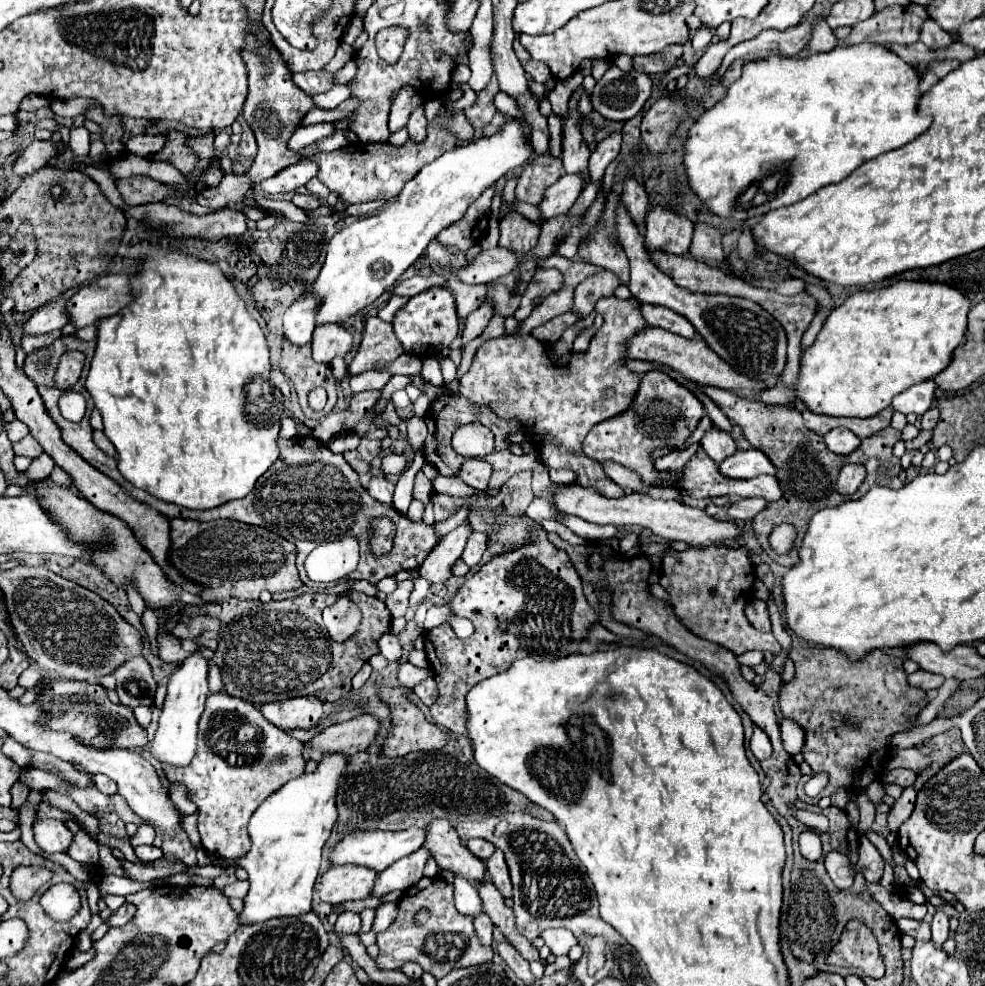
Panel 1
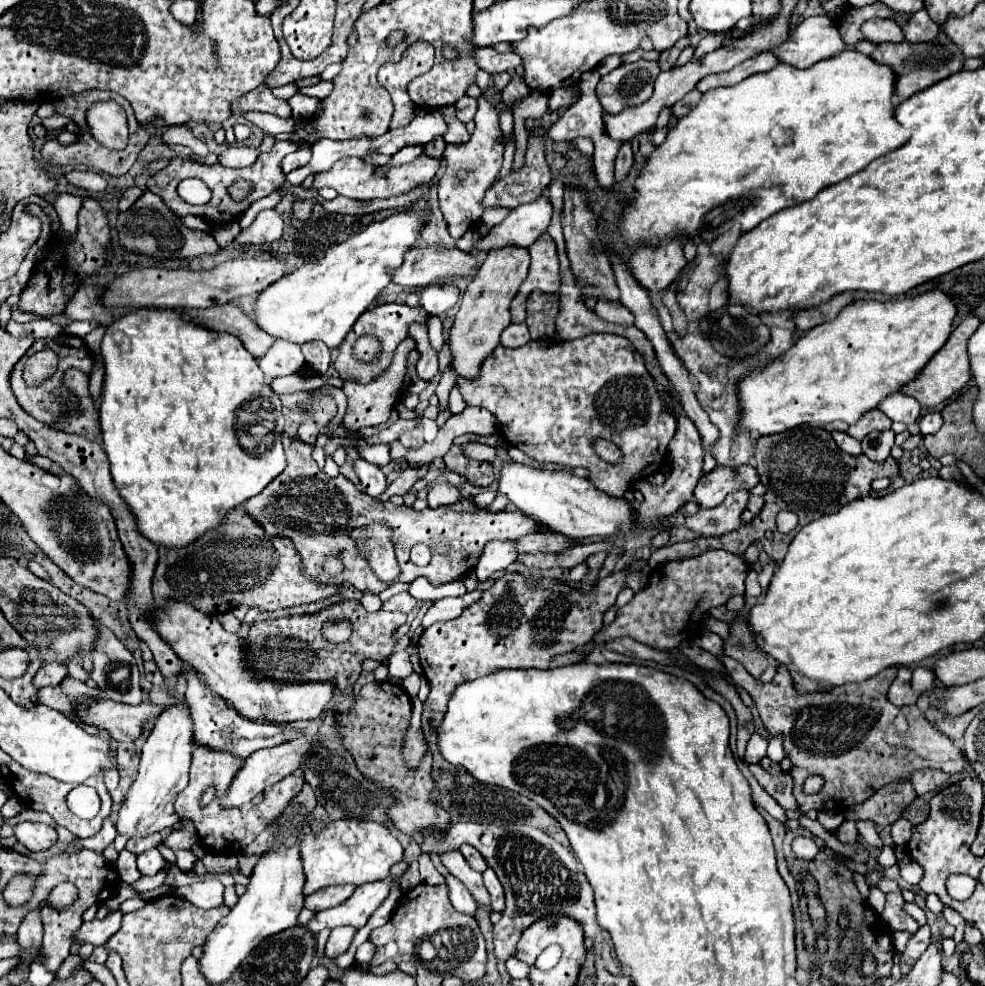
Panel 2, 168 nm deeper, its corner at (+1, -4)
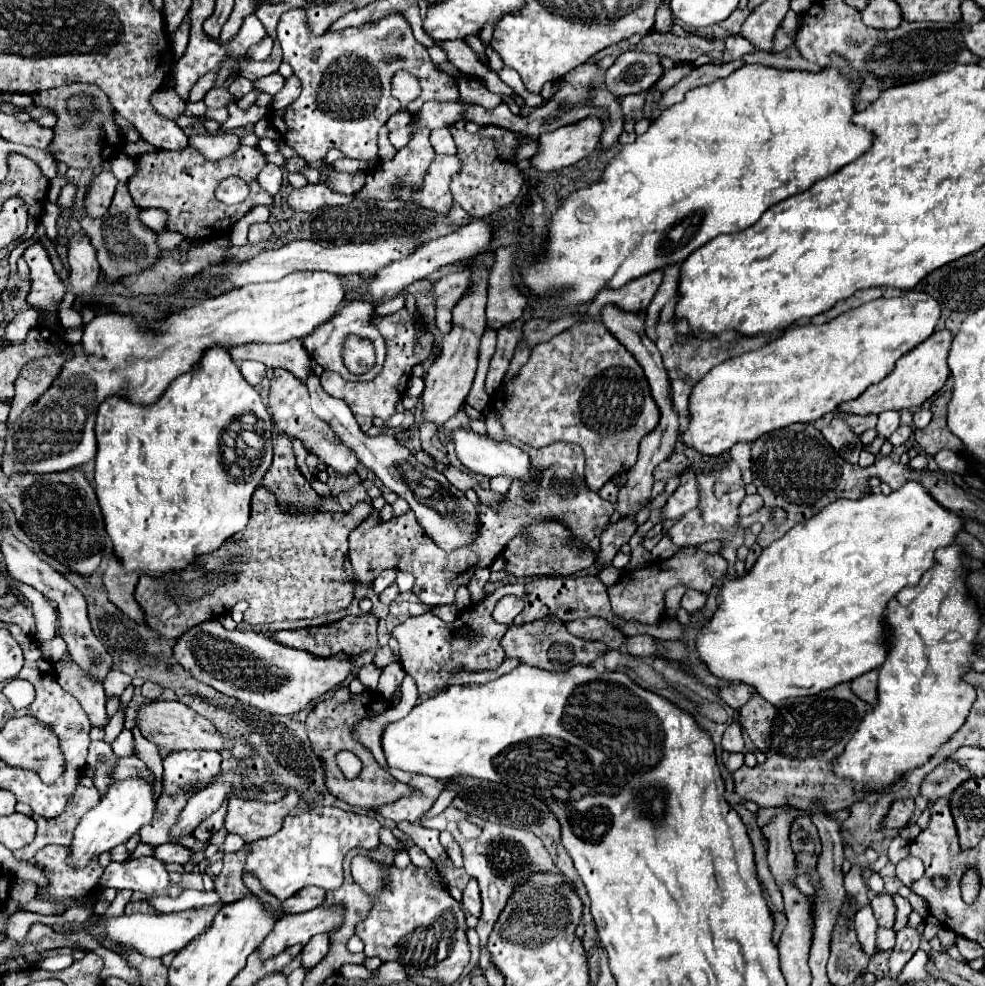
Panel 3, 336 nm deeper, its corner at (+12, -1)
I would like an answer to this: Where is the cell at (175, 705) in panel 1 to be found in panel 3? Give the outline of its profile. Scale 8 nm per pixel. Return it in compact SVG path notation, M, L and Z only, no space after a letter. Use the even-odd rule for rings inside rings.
M127 778L115 782L115 786L111 786L111 790L101 798L101 802L79 820L73 832L73 840L69 844L67 864L71 868L85 868L99 854L119 846L121 842L131 838L131 834L139 832L139 826L151 822L155 806L157 804L153 800L153 784L141 778Z

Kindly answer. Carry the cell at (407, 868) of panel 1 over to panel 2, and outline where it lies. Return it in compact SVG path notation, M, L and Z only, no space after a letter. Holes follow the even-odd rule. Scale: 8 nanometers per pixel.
M386 877L384 881L374 881L360 885L354 895L344 901L342 905L334 909L326 909L316 913L312 921L306 923L308 929L312 929L314 935L318 935L324 927L338 927L338 925L352 925L356 929L364 927L368 917L382 905L382 901L388 897L392 887L392 877Z

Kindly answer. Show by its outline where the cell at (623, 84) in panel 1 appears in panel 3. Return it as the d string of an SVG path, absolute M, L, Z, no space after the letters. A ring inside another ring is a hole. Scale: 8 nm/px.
M623 52L615 64L607 70L605 82L613 94L629 96L641 94L655 86L655 82L663 76L663 66L657 54L649 52Z

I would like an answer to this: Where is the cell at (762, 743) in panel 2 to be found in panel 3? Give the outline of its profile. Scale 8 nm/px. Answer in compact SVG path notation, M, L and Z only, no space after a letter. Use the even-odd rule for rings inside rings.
M723 752L721 758L723 758L723 764L727 766L729 772L735 772L743 766L743 754L741 752Z

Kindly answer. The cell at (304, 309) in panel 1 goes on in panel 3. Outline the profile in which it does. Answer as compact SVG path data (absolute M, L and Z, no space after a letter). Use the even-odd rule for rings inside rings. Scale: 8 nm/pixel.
M245 360L245 362L241 362L241 374L243 374L243 378L251 384L251 386L257 386L263 378L265 378L265 366L263 366L263 362L255 362L255 360Z

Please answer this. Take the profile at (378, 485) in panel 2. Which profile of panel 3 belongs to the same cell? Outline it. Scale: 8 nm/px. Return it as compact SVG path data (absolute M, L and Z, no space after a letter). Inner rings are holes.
M275 370L269 384L271 384L271 390L269 390L269 412L273 416L273 422L275 422L277 430L281 434L299 438L303 442L303 448L309 454L313 454L319 462L331 466L333 470L339 470L343 474L349 474L351 470L355 470L355 466L357 466L359 460L353 454L353 450L349 450L347 446L343 446L343 442L329 428L329 424L323 422L319 416L313 414L313 410L309 406L307 386L301 384L297 378L293 378L293 374L287 374L287 370Z

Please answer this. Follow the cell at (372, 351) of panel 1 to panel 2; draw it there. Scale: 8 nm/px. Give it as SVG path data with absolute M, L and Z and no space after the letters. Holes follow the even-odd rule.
M404 339L400 345L398 345L398 349L394 351L394 357L392 357L392 363L390 363L390 367L382 373L382 375L378 375L378 377L374 377L370 383L358 383L358 381L354 381L354 379L346 379L344 381L344 385L342 385L342 391L346 393L346 397L348 397L348 409L346 409L346 415L344 415L344 419L342 419L342 427L344 429L348 429L348 431L360 431L360 429L366 429L366 427L374 427L374 425L382 425L382 423L386 423L388 421L388 417L390 417L390 411L396 407L396 403L400 401L400 397L402 397L402 381L404 381L404 375L406 375L406 357L408 357L408 353L412 351L416 347L416 343L414 343L414 339Z

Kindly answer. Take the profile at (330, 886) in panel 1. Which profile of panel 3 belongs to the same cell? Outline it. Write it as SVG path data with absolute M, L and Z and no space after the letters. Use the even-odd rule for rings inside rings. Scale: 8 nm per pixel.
M307 886L297 894L293 894L291 898L287 898L281 904L281 908L285 914L299 914L299 912L307 912L321 906L323 898L325 898L325 890L319 890L317 886Z

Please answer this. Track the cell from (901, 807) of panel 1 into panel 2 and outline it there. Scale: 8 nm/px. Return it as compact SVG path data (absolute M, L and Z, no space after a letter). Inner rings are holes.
M918 769L918 771L912 773L910 783L914 785L916 795L924 795L924 793L940 787L946 779L948 779L948 775L942 773L942 771L936 771L936 769Z

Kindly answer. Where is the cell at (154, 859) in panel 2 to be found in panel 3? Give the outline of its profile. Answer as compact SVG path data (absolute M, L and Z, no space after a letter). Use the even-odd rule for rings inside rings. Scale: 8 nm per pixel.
M147 856L131 862L111 862L103 870L103 876L99 878L97 884L117 890L129 888L145 896L157 896L165 892L171 882L165 864L155 860L153 856Z

